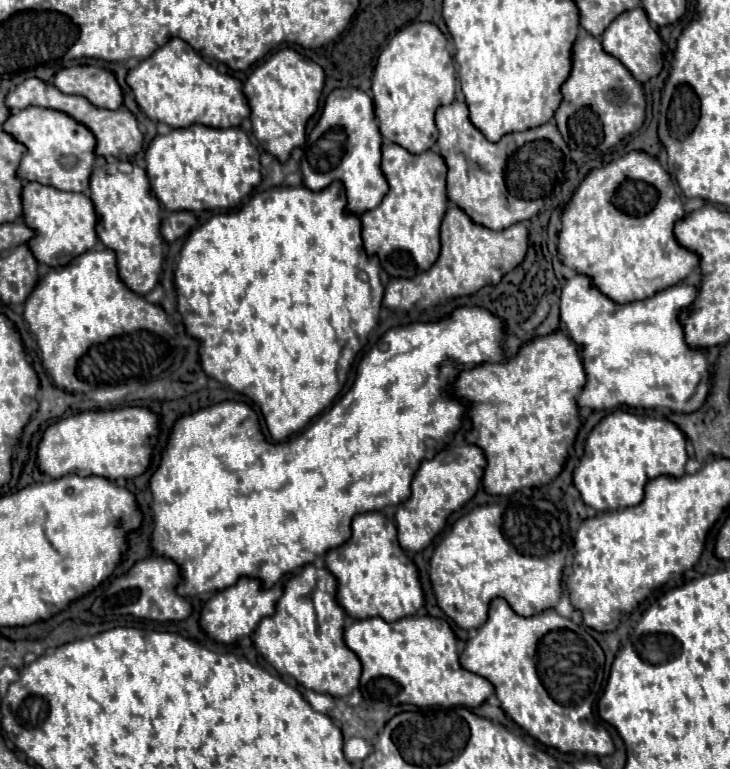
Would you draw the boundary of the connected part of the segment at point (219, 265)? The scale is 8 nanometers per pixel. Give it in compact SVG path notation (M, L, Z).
M340 182L330 184L322 192L310 192L304 186L270 188L266 192L256 194L250 202L246 202L246 206L234 212L216 214L206 224L194 228L180 250L180 260L174 270L178 312L186 326L186 334L200 342L198 354L200 354L202 370L210 378L248 396L260 408L260 414L274 442L282 442L290 438L292 434L302 430L314 416L318 416L322 410L326 410L332 404L332 400L338 396L338 392L346 384L346 378L356 360L356 354L364 348L364 344L368 342L368 334L378 324L378 314L380 314L380 304L382 304L382 294L384 294L384 288L380 284L380 262L376 260L376 256L366 254L362 246L362 238L360 238L360 218L356 214L346 214L344 206L346 206L346 198L342 198Z

